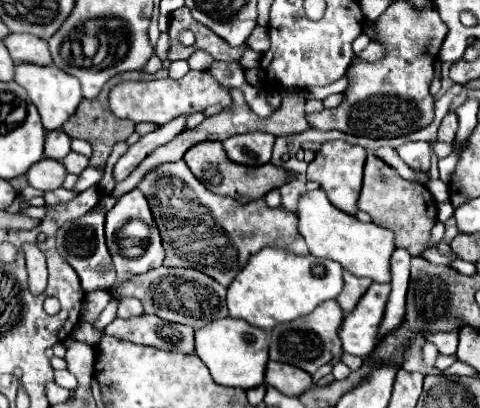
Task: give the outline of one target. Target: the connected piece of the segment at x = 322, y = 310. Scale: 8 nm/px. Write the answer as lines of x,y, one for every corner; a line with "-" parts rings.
324,301
308,315
276,325
276,329
270,331
270,337
272,337
270,359
290,363
308,373
314,373
318,367
330,363
330,359
342,351
342,343
338,337
342,319
344,319
344,311
340,309
340,305
336,301

